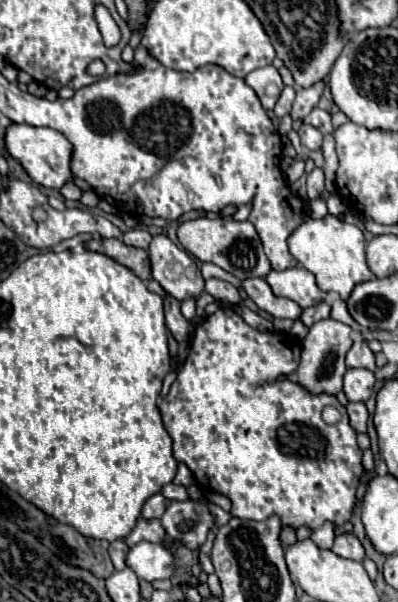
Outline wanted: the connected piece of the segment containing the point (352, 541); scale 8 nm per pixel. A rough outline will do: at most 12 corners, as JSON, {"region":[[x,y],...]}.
{"region":[[353,533],[337,535],[331,551],[359,563],[365,549]]}

